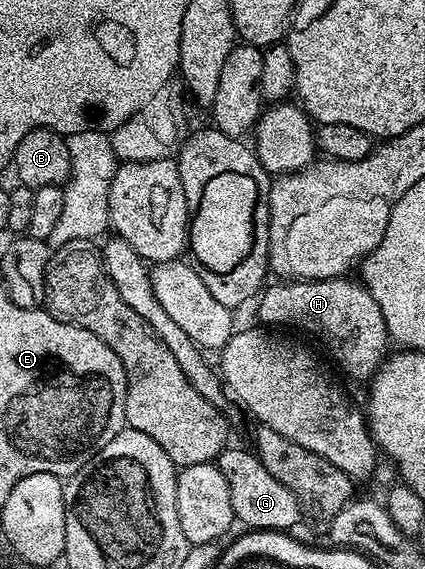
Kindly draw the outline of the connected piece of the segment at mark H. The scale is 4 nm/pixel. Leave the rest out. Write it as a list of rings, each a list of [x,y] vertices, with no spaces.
[[[339,276],[329,280],[270,283],[256,301],[257,316],[265,323],[262,325],[282,324],[285,328],[298,328],[322,340],[326,350],[333,355],[334,362],[347,375],[358,376],[365,382],[377,371],[386,355],[385,347],[390,347],[391,337],[385,325],[383,310],[379,310],[379,302],[371,298],[360,279],[351,279]]]

